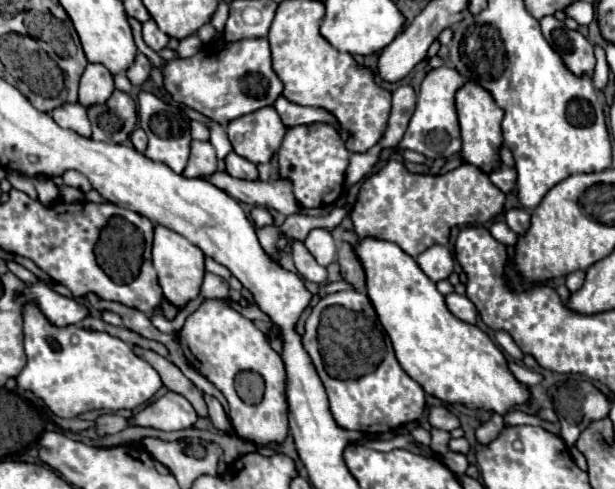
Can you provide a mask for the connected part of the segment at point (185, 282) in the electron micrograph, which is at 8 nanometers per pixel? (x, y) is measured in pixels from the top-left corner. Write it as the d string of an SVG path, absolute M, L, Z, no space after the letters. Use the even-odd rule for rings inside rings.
M154 225L152 259L154 259L154 267L158 271L160 285L164 289L164 297L170 303L184 307L190 299L198 297L198 289L202 285L202 277L204 277L206 269L204 269L204 253L196 245L192 245L188 239L184 239L180 233L176 233L168 227Z

